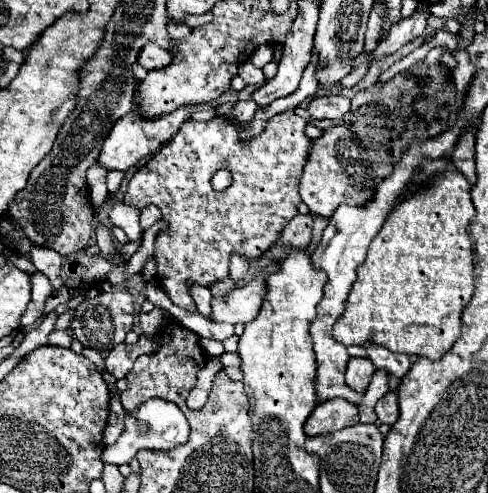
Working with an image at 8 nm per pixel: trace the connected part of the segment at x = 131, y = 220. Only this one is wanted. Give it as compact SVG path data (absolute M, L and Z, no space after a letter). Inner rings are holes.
M111 204L109 206L109 220L111 224L119 226L131 242L141 240L143 236L143 228L139 226L139 210L133 210L125 204Z

